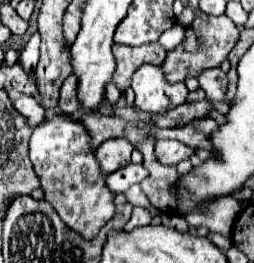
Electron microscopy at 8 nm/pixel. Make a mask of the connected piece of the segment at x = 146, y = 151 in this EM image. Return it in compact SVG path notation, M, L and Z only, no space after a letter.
M148 135L146 139L136 146L143 155L143 165L150 171L150 177L142 181L142 191L150 199L150 203L158 211L176 211L174 197L170 195L170 187L178 181L176 167L166 167L158 163L154 149L156 140Z

